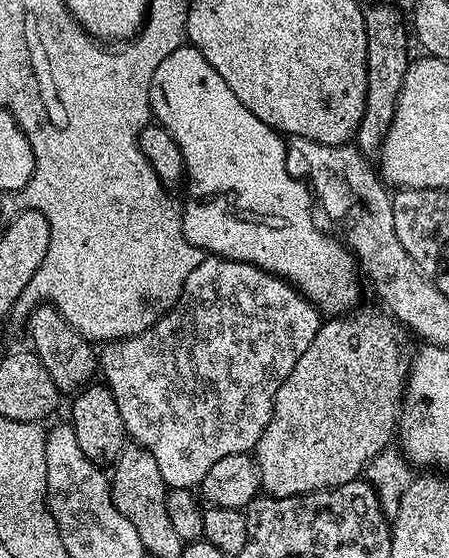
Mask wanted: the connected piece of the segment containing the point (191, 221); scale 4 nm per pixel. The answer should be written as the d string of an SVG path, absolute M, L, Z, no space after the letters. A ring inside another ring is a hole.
M190 45L178 47L157 65L149 101L154 122L177 141L177 149L181 149L185 161L187 200L181 203L181 214L183 232L189 242L208 256L257 265L271 275L286 279L324 316L348 314L359 299L361 272L357 260L340 240L338 243L333 236L315 227L317 211L313 206L313 192L302 178L292 175L287 168L284 136L265 125L261 117L253 117L253 113L237 101L237 93L225 85L225 77Z

